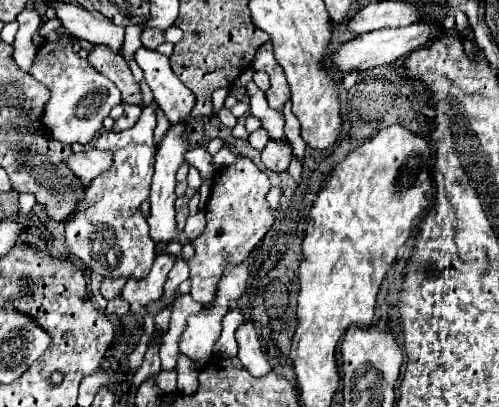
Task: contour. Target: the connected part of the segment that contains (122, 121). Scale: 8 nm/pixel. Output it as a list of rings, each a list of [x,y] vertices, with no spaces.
[[[122,101],[122,107],[124,107],[124,115],[114,121],[114,129],[112,131],[122,131],[122,129],[132,127],[140,119],[142,109],[144,109],[142,105],[132,105],[132,103],[126,103],[126,101]]]

